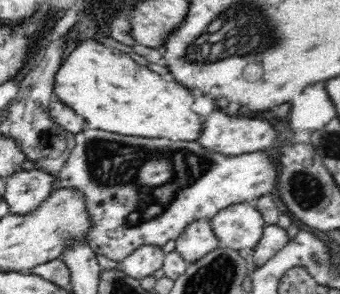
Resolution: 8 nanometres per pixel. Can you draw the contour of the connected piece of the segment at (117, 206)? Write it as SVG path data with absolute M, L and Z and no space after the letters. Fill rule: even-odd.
M99 129L77 132L73 138L75 148L69 153L69 158L58 174L60 186L83 195L90 219L86 241L95 254L105 256L117 264L141 246L161 249L170 240L176 241L189 224L197 220L210 221L223 208L251 203L259 196L269 195L277 180L277 165L263 151L225 156L195 141L135 138Z

